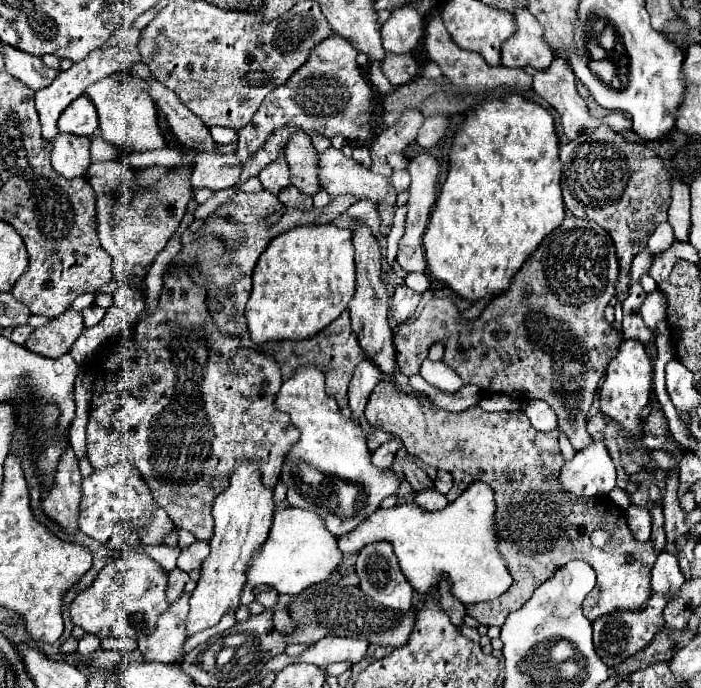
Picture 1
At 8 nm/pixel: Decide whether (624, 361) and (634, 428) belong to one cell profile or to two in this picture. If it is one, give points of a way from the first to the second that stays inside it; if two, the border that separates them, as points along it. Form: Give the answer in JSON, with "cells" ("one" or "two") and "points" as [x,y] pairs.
{"cells":"one","points":[[623,374],[633,424]]}

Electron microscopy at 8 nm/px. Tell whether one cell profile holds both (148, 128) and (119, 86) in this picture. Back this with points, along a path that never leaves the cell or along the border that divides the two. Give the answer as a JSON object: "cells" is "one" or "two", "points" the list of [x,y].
{"cells":"one","points":[[137,108]]}

